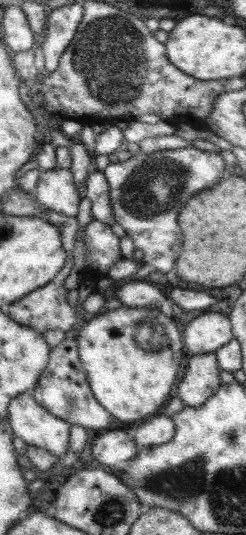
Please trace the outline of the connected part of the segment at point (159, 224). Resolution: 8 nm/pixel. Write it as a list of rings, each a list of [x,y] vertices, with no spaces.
[[[186,147],[150,154],[140,151],[128,160],[106,166],[102,172],[109,184],[111,209],[116,222],[133,240],[135,248],[142,250],[142,264],[150,264],[158,272],[174,270],[182,244],[182,230],[178,228],[176,220],[178,210],[182,210],[192,194],[218,184],[225,177],[224,163],[218,153]]]

